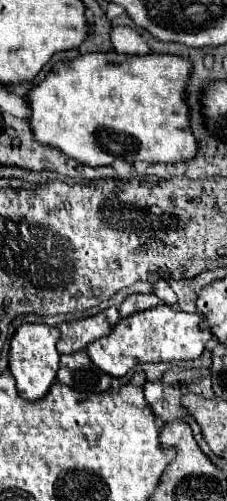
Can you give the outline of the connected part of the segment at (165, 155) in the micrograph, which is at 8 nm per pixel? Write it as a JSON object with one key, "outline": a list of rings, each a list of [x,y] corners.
{"outline":[[[115,50],[99,52],[99,54],[85,54],[73,62],[67,62],[67,68],[65,68],[65,62],[56,63],[47,74],[47,78],[37,88],[33,88],[29,92],[29,106],[33,108],[33,116],[29,118],[29,122],[31,122],[31,128],[35,132],[35,138],[41,144],[49,144],[53,148],[59,148],[63,154],[67,154],[67,156],[71,156],[77,162],[87,164],[87,166],[109,166],[117,158],[123,158],[127,162],[137,162],[137,160],[141,160],[141,162],[187,162],[199,152],[199,140],[193,136],[193,130],[189,130],[189,106],[187,106],[187,96],[185,96],[185,88],[187,88],[191,74],[193,74],[193,64],[181,56],[165,56],[165,54],[125,56],[125,54],[119,54]]]}

